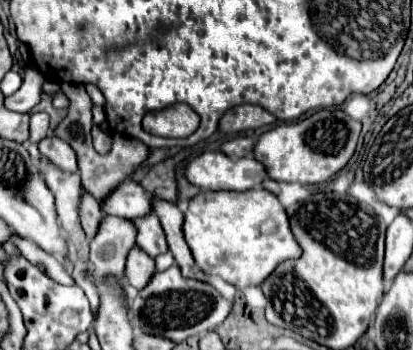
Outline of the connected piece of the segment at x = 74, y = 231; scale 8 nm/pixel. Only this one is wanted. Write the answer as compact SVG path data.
M41 157L41 175L47 183L47 187L51 189L53 195L55 195L55 209L57 209L57 217L59 221L63 223L63 227L69 231L69 237L73 241L73 247L75 247L75 255L77 255L77 267L71 271L71 277L75 279L75 283L85 291L89 303L91 303L91 309L93 309L93 315L97 317L97 311L99 311L99 293L97 293L97 287L91 283L91 279L85 275L85 271L91 267L89 263L89 247L83 239L83 233L81 233L81 225L77 223L77 199L81 195L81 179L78 173L65 173L61 169L57 168L55 165L47 162L45 157Z

